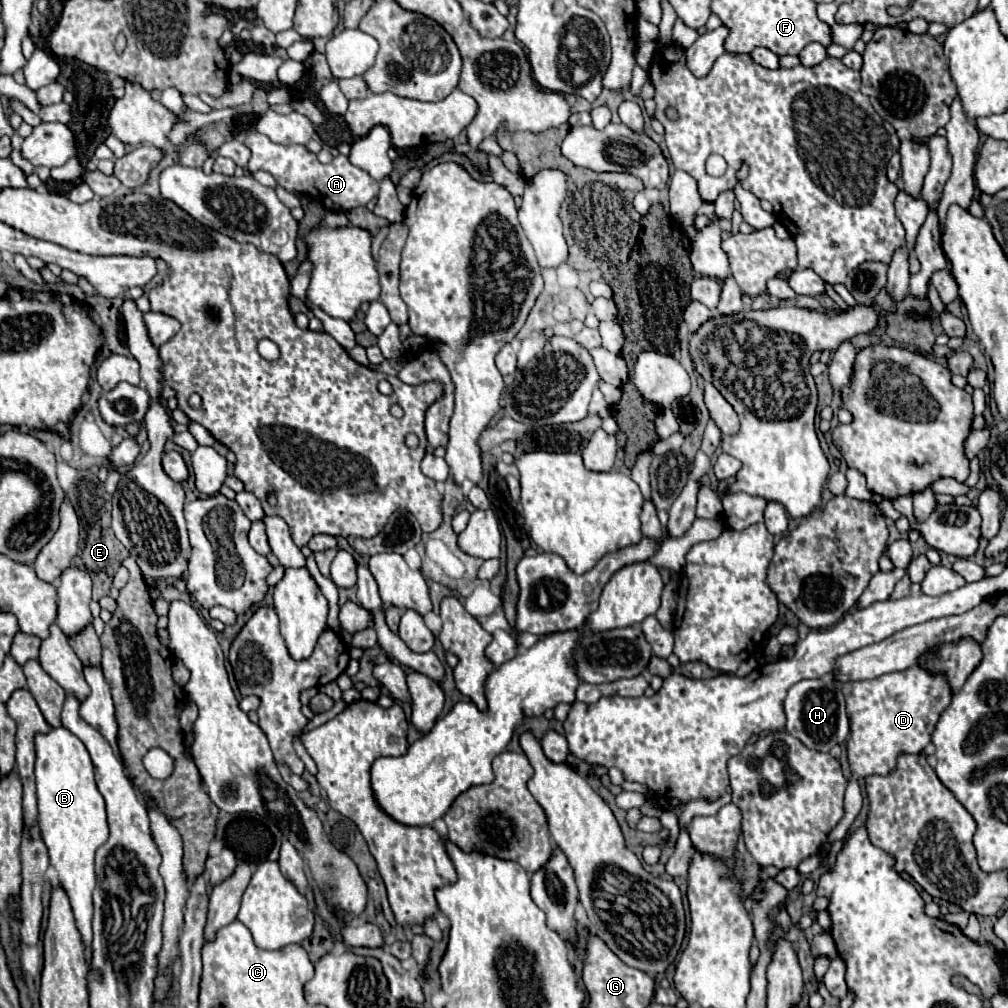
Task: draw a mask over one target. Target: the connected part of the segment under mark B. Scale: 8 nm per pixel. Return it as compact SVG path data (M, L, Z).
M52 728L48 734L36 736L36 796L38 796L38 826L42 832L42 840L48 848L50 866L58 872L58 886L64 888L64 892L70 898L76 926L82 934L86 960L90 964L92 960L92 892L96 886L94 878L94 852L108 840L108 824L106 824L106 810L104 810L104 798L96 788L94 782L94 766L92 760L84 748L84 744L66 728Z

